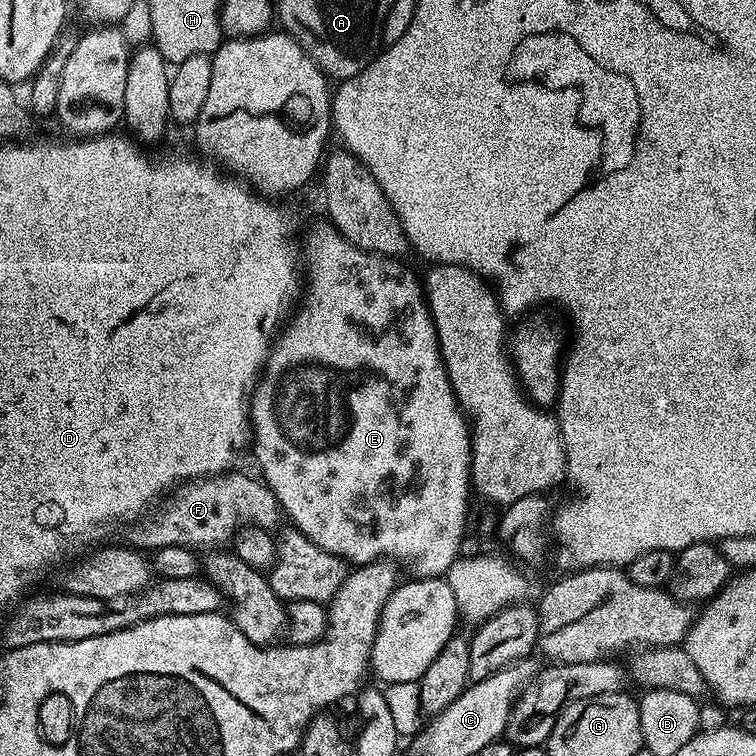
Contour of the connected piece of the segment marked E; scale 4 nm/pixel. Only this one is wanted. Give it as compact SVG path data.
M323 223L314 225L309 230L308 237L305 240L303 237L302 268L306 273L306 283L302 288L302 299L299 301L295 311L291 313L286 327L275 337L274 343L268 353L268 361L264 363L264 370L260 373L260 379L257 380L255 388L250 393L250 428L254 433L256 460L260 463L261 470L264 471L262 473L262 479L267 484L268 489L276 496L283 515L287 519L288 516L292 519L289 521L291 521L298 531L306 534L306 538L310 538L310 542L322 546L322 550L326 550L330 554L342 558L349 565L359 566L361 564L373 564L375 560L390 560L400 566L409 564L412 567L411 575L416 578L422 576L444 576L450 570L452 563L460 559L462 555L462 549L460 547L464 544L464 531L468 528L468 496L470 497L470 485L472 483L472 433L470 431L469 421L466 419L466 413L456 401L456 395L450 386L450 378L444 369L444 359L440 356L440 347L438 346L436 331L434 330L434 322L428 309L428 302L424 299L424 285L421 277L419 275L415 276L403 264L405 262L403 259L394 256L377 256L374 252L362 250L358 246L351 244L337 228L332 227L331 223Z

